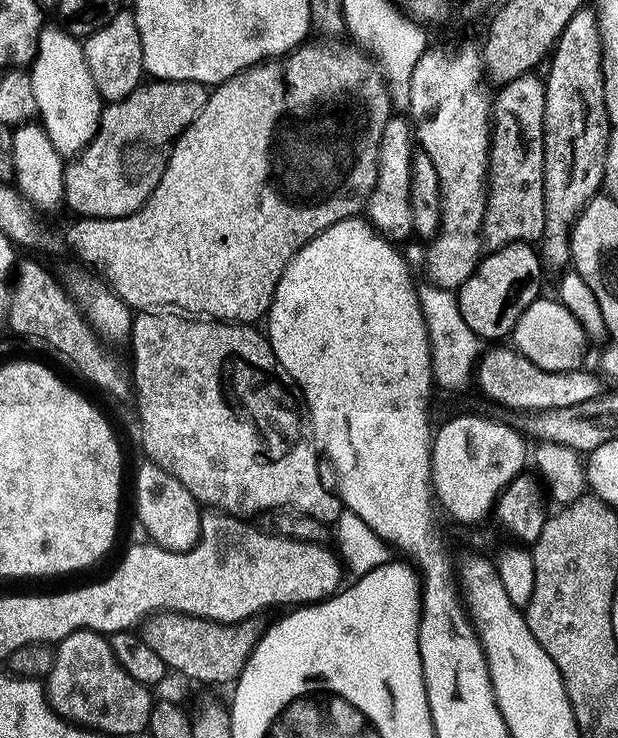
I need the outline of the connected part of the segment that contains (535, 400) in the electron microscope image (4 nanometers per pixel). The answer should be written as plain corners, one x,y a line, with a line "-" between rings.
492,346
492,348
481,355
474,373
474,384
480,387
480,392
488,400
501,404
504,408
513,408
513,413
537,412
538,410
550,410
558,406
578,406
578,402
590,402
590,398
598,398
602,391
602,380
595,371
582,372
575,370
571,372
551,372
550,370
539,369
534,362
516,351
512,346

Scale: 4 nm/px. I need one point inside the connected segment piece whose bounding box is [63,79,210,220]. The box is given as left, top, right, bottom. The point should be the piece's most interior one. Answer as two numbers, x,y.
114,176

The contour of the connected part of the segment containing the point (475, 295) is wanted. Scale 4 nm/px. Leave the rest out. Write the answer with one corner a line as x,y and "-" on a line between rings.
525,241
510,243
508,246
500,247
498,251
487,253
479,262
474,273
459,287
456,292
456,301
460,307
462,319
466,321
466,326
478,334
481,341
500,342
503,338
511,337
515,322
519,316
531,303
537,300
542,290
536,283
540,280
540,274
544,272
539,251

